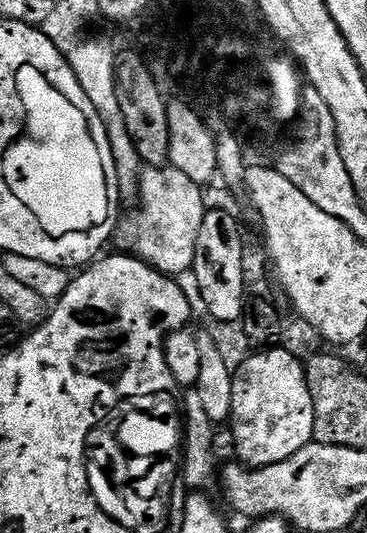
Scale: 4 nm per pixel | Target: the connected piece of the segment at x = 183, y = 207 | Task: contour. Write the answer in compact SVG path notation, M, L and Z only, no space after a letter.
M170 165L163 167L149 167L141 170L140 193L140 219L121 218L118 230L114 236L114 243L117 243L121 252L136 256L144 263L148 263L154 270L160 271L163 275L180 277L183 271L186 273L193 270L195 261L195 245L198 242L198 231L202 226L202 219L206 212L204 195L201 184L190 181L186 173L174 169Z

